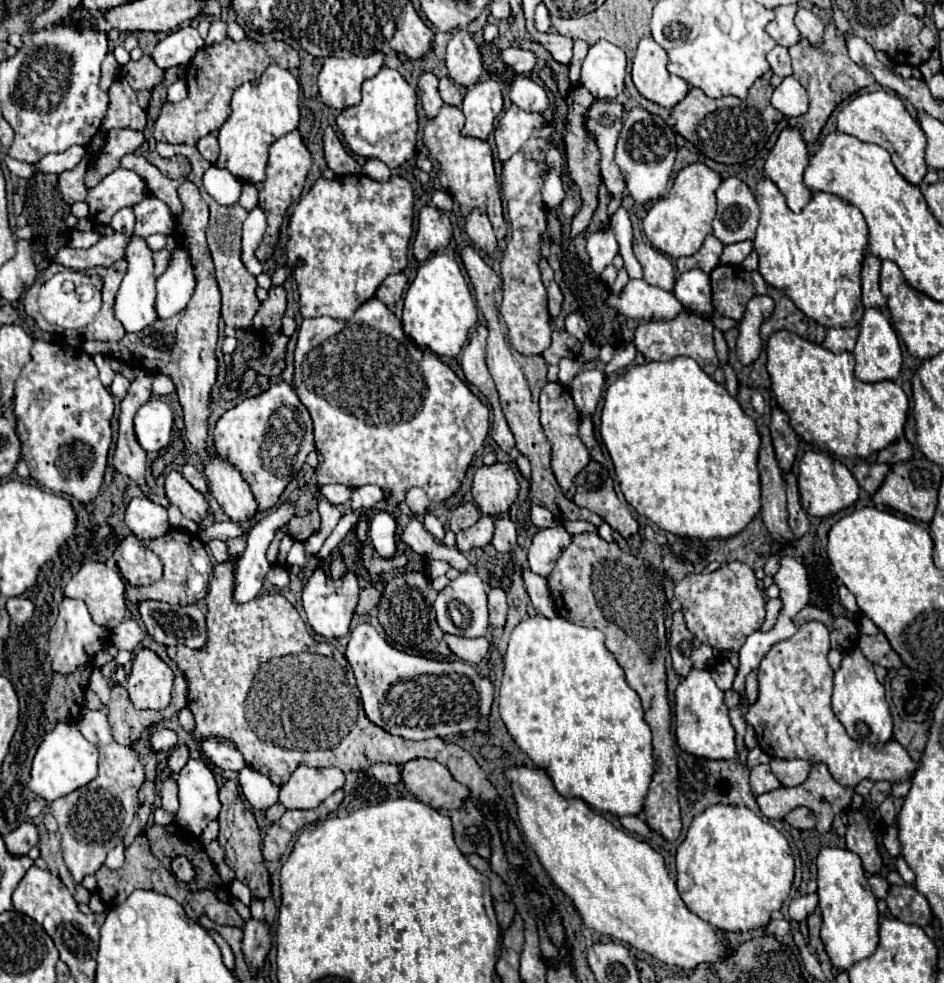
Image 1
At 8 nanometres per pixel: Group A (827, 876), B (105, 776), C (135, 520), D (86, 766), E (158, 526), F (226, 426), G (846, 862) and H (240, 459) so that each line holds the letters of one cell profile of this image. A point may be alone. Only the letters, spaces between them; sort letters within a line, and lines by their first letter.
A G
B
C E
D
F H

